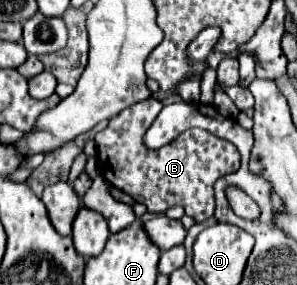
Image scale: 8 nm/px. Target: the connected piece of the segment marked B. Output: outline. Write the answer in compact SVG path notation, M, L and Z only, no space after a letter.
M148 98L116 114L94 138L98 146L98 172L108 184L144 204L148 212L162 214L172 206L182 206L196 222L204 222L214 214L214 182L240 168L240 154L232 142L220 140L202 128L190 128L158 150L146 148L142 138L160 110L162 102Z

